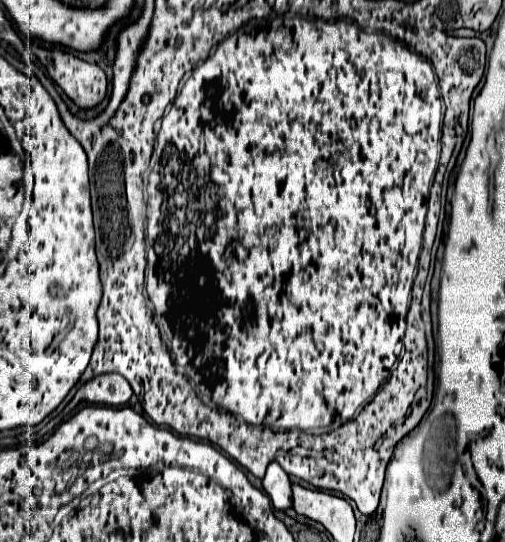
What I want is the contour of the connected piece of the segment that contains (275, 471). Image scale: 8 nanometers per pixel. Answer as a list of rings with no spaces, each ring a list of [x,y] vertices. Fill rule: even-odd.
[[[269,463],[267,473],[263,477],[263,489],[269,495],[275,509],[285,511],[291,507],[291,481],[279,463]]]

